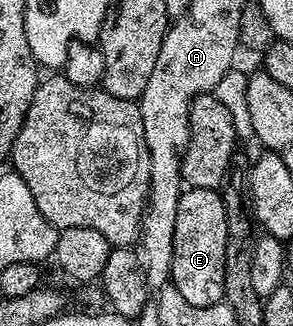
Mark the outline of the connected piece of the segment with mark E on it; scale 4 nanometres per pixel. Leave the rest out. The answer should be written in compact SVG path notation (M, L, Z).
M192 187L183 190L176 205L176 223L172 237L172 265L169 282L188 305L211 307L223 302L225 241L228 222L225 201L215 189Z

